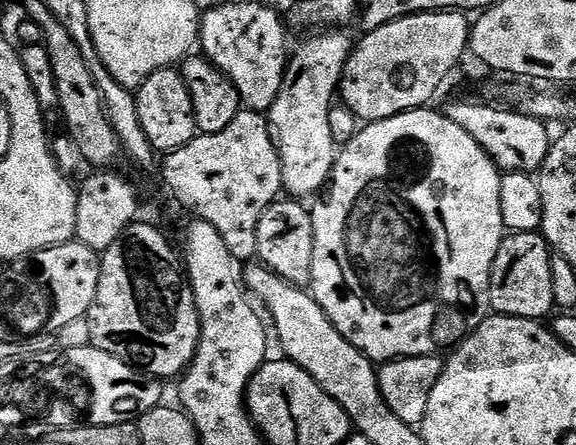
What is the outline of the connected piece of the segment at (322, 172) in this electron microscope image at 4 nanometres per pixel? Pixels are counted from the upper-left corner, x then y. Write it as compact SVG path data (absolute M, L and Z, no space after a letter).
M341 29L311 34L314 35L298 51L295 49L287 61L279 95L268 111L282 161L282 189L298 200L306 200L309 194L317 195L329 183L334 170L336 143L332 140L328 116L330 107L335 105L336 91L341 87L342 73L352 49L352 38L350 42L346 35L349 33Z

